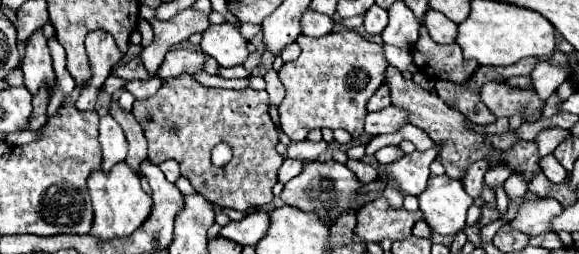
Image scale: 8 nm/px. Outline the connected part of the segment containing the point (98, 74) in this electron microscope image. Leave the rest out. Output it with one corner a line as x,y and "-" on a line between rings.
91,31
85,39
89,63
91,63
91,81
81,89
79,99
75,101
77,109
93,109
97,91
101,89
103,81
109,77
111,69
121,61
123,53
115,45
115,39
107,31

